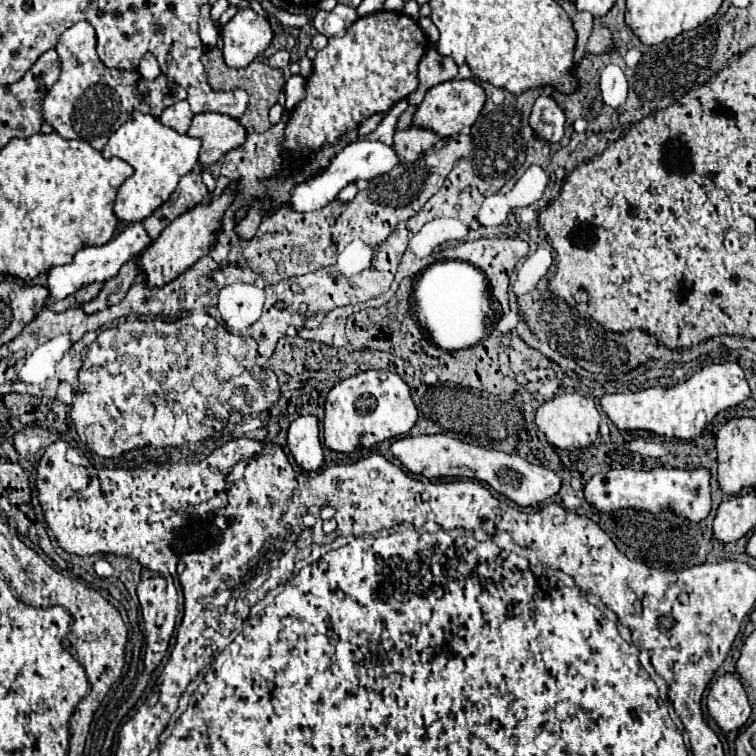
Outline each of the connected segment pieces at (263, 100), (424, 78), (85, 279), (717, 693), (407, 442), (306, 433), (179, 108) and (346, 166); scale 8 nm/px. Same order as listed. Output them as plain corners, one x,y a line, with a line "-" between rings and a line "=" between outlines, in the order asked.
215,46
215,48
209,48
205,50
203,54
203,66
207,68
207,76
209,76
209,84
215,88
215,90
235,90
235,88
243,88
247,94
249,94
249,106
245,110
245,114
239,118
239,122
245,126
245,130
251,134
251,132
265,132
267,128
271,128
271,122
269,122
269,108
277,102
277,96
279,92
283,90
285,86
285,78
281,70
275,70
271,68
269,64
265,62
259,62
259,60
253,60
249,66
245,68
229,68
223,60
223,52
=
435,48
427,50
419,62
419,88
407,98
407,102
413,106
419,106
429,88
441,82
453,80
455,74
457,74
457,64
451,58
441,56
=
135,222
135,224
129,224
119,236
111,238
107,244
101,244
101,246
83,246
81,250
77,250
75,258
71,264
65,264
65,266
53,266
49,272
47,272
47,288
49,288
49,296
51,298
57,298
57,300
63,300
67,296
71,296
75,290
79,290
81,286
87,286
91,282
105,282
109,278
113,278
119,268
135,254
139,254
143,248
147,248
151,244
145,228
141,222
=
723,674
717,678
707,696
707,708
723,732
739,730
751,716
751,704
745,688
733,674
=
435,434
435,436
405,436
393,442
391,446
393,456
413,474
421,474
425,478
443,478
443,476
457,476
457,478
475,478
479,482
489,484
499,494
507,496
521,508
537,508
547,498
555,496
561,490
561,478
543,466
535,466
521,456
505,454
497,450
479,448
473,444
465,444
457,438
451,438
447,434
=
313,414
299,416
291,422
287,432
287,446
303,470
315,472
321,468
323,448
319,442
319,422
=
181,100
181,102
165,108
159,120
163,120
163,124
167,124
169,128
175,128
179,134
185,134
191,126
191,118
193,118
193,112
191,112
187,100
=
359,140
353,142
349,146
345,146
327,166
325,172
317,174
315,178
311,178
309,182
295,186
293,196
291,196
291,208
295,208
297,212
309,212
309,210
319,210
325,204
329,204
331,200
335,200
335,196
349,184
349,182
357,182
357,180
371,180
375,176
381,176
385,172
389,172
395,164
399,162
397,154
393,148
385,146
383,142
371,142
371,140

